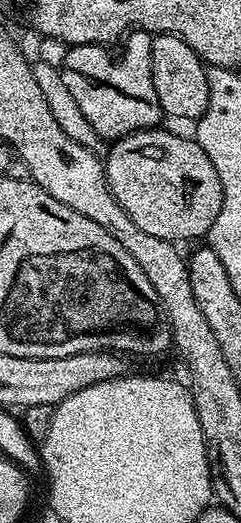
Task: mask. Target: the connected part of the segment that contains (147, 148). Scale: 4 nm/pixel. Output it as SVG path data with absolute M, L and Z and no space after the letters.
M148 129L135 131L124 139L116 139L110 144L111 152L105 155L107 184L113 197L129 213L133 225L145 229L145 233L153 233L153 237L161 237L172 241L179 239L199 239L206 236L207 231L217 221L217 213L221 213L223 190L221 177L217 177L217 169L213 169L213 161L205 157L205 149L195 142L194 138L174 135L164 129Z

